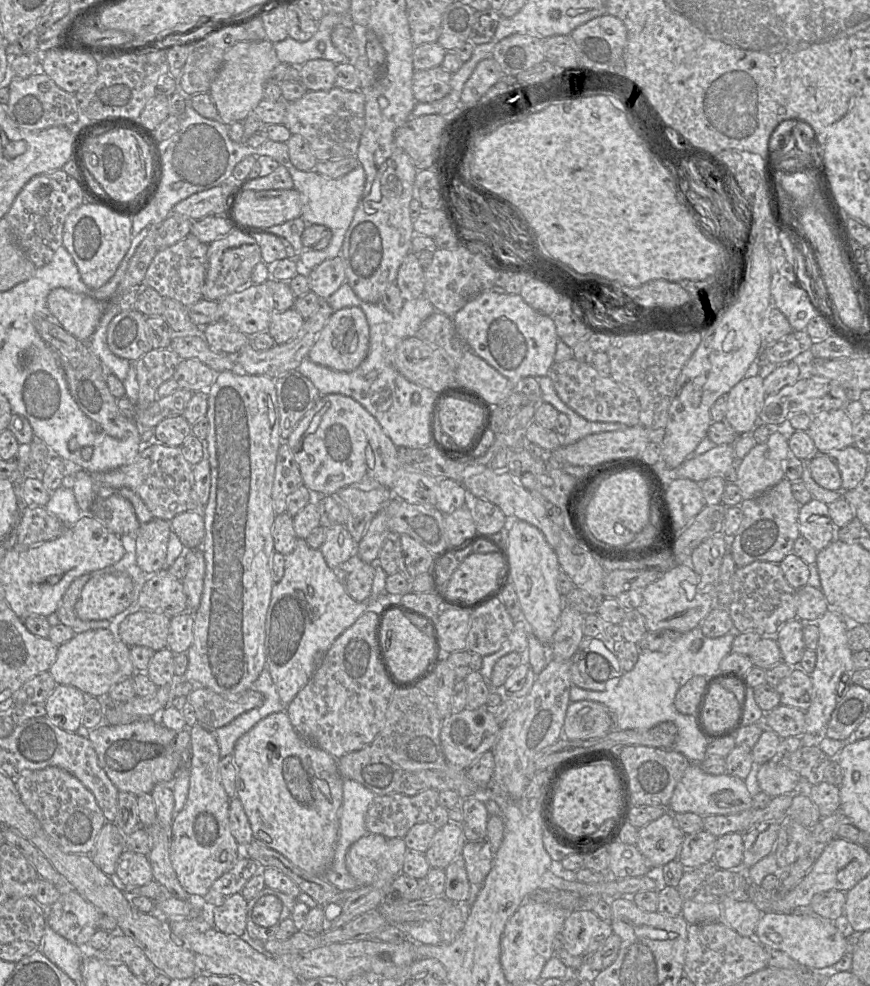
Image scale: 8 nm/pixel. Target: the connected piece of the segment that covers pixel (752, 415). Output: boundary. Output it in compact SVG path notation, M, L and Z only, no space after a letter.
M758 374L745 376L727 394L725 421L739 434L750 433L758 424L758 417L766 393L763 378Z

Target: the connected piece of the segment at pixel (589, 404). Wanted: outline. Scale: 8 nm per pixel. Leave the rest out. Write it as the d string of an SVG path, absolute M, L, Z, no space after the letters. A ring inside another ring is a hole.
M575 358L555 362L547 375L559 398L577 414L591 422L619 422L628 427L639 425L640 403L635 394L611 377L598 373L592 364Z

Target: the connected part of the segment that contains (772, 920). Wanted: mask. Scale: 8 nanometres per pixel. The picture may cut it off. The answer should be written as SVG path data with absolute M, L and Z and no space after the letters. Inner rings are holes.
M809 906L792 913L764 912L756 926L754 938L763 946L781 950L798 963L821 969L837 963L849 949L849 940L833 920L814 913Z

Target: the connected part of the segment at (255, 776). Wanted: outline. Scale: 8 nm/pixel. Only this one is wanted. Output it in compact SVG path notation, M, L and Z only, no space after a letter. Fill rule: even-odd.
M286 711L276 712L260 720L235 743L232 758L237 770L236 794L241 801L252 830L253 840L280 853L291 863L309 874L322 877L332 862L339 835L339 816L343 799L344 779L338 771L337 759L325 750L306 741L293 728Z

